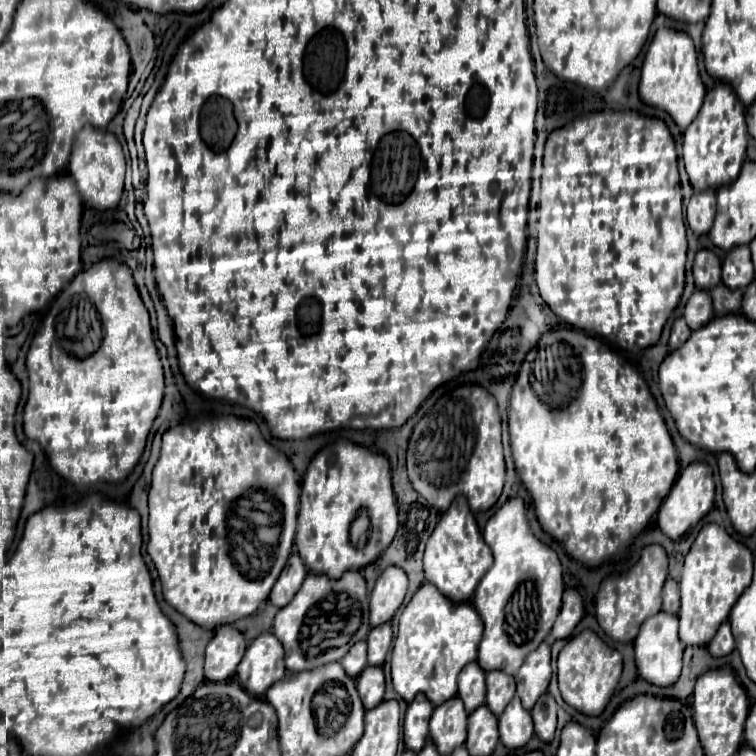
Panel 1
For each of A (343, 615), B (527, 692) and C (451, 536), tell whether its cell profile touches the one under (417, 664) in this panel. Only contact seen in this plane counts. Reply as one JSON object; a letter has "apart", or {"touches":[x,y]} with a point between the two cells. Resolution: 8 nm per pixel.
{"A":"apart","B":"apart","C":{"touches":[445,595]}}

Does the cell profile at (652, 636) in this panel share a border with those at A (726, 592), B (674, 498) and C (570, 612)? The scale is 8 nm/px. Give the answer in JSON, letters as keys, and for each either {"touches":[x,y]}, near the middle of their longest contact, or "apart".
{"A":{"touches":[678,631]},"B":"apart","C":"apart"}

